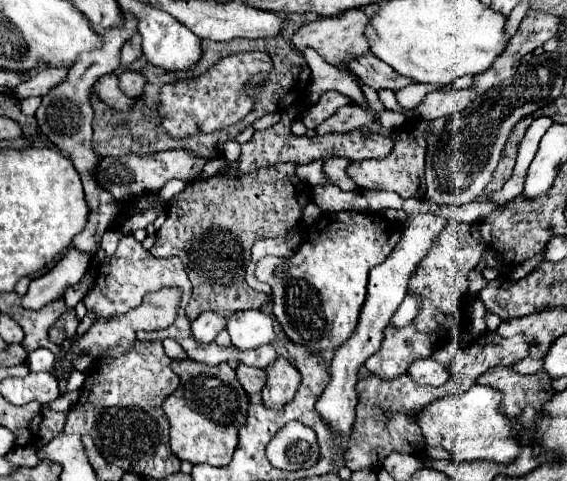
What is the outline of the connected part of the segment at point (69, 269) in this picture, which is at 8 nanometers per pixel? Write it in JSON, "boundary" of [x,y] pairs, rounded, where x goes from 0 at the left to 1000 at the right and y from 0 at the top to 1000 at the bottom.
{"boundary":[[[125,514],[115,534],[79,572],[65,576],[55,584],[48,613],[41,617],[41,638],[48,642],[72,642],[76,634],[111,617],[115,601],[139,588],[146,572],[157,559],[160,547],[160,526],[136,522]]]}

